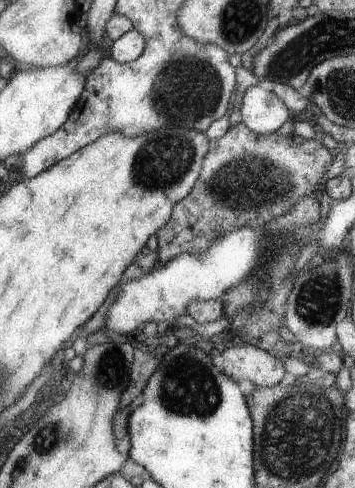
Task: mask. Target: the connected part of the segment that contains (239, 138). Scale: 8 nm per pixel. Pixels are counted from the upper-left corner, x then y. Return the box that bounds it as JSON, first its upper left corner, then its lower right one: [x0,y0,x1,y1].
[154,122,332,265]

